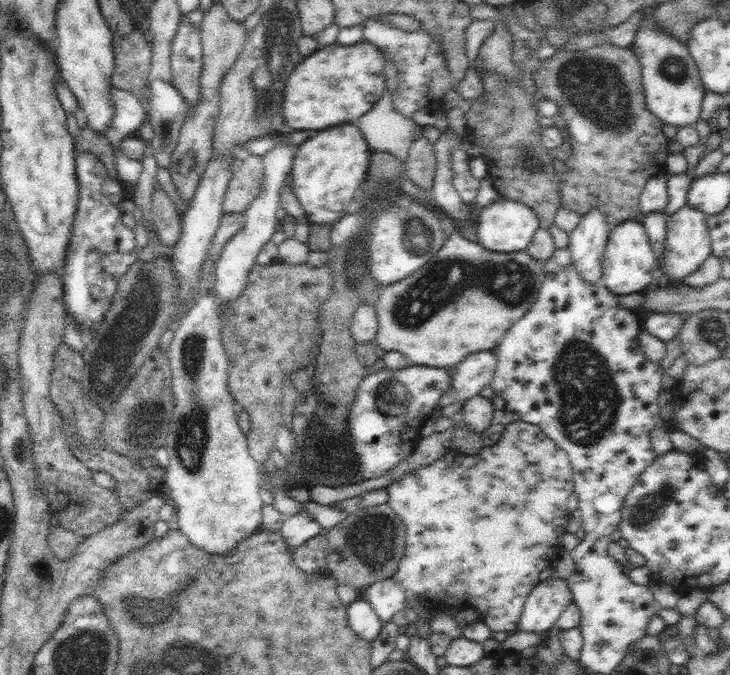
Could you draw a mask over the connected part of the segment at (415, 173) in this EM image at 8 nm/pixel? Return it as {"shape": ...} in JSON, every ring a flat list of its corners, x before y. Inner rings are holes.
{"shape":[[418,137,409,147,406,175,420,189,430,192,437,165,435,145,425,137]]}

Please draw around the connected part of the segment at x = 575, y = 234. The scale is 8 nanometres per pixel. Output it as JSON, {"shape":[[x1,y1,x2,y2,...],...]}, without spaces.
{"shape":[[590,209,569,232,570,258,586,284,602,282,602,260,614,227,602,209]]}

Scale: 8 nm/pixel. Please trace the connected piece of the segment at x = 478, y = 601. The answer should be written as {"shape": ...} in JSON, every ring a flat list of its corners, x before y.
{"shape":[[514,421,506,426,501,439,496,444,483,446,480,452,474,454,449,448,441,459,435,460,429,465,416,467,404,476,394,477,385,488,388,492,387,503,403,520,406,530,404,556,400,559,397,571,392,576,399,585,405,588,406,593,414,598,424,598,432,604,444,602,449,606,474,608,479,614,480,620,483,620,493,633,512,632,519,628,517,622,521,617,526,599,534,586,540,582,538,580,540,572,554,566,558,553,562,550,562,538,567,534,568,523,571,521,568,503,570,495,574,493,574,481,567,452,554,444,538,425,526,421]]}

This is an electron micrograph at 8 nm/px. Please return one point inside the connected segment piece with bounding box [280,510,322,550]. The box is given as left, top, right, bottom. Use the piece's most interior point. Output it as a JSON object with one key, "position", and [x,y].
{"position":[297,529]}

